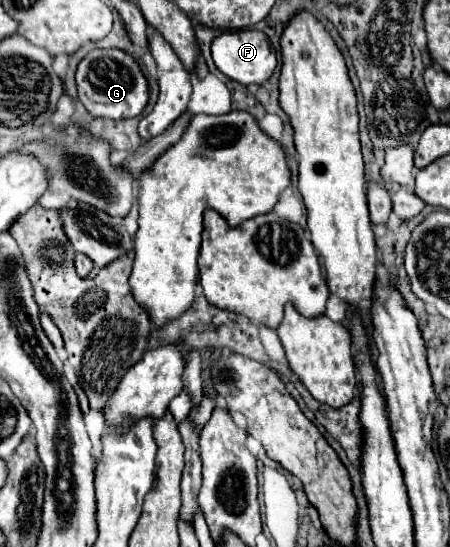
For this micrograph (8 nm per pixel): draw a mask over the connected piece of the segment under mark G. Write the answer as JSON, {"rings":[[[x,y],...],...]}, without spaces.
{"rings":[[[91,50],[77,66],[77,90],[81,104],[101,118],[135,118],[139,116],[149,100],[149,82],[143,76],[137,60],[123,50]]]}

